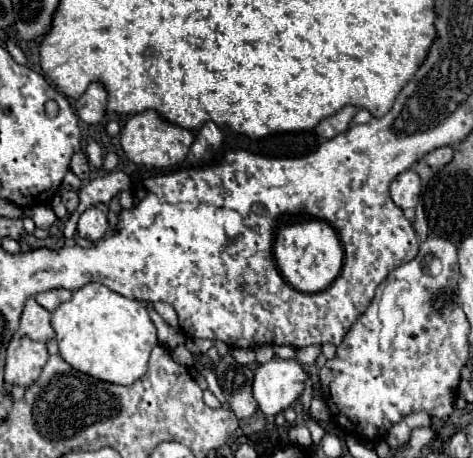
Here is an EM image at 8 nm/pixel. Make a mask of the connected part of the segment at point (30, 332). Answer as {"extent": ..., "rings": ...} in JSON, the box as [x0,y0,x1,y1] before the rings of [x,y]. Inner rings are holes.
{"extent":[18,297,56,343],"rings":[[[32,297],[24,305],[18,335],[30,337],[32,341],[42,341],[42,343],[54,339],[54,335],[56,335],[50,325],[50,311],[46,311],[42,305],[38,305]]]}

